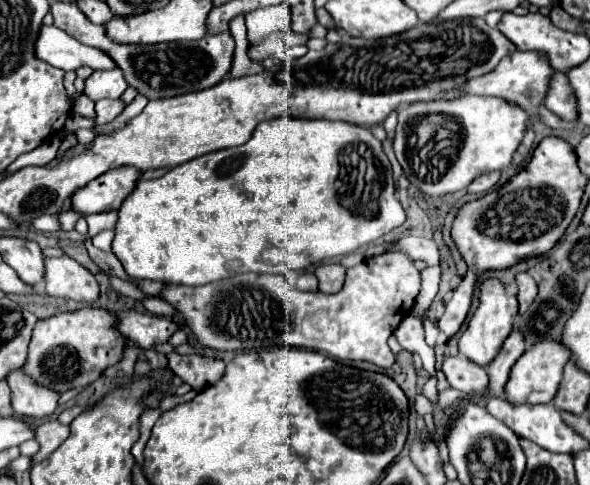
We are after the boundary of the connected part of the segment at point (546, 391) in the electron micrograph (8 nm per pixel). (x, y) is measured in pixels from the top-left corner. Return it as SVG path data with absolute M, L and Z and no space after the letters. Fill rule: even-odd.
M540 340L530 350L526 350L510 372L510 380L504 388L508 402L526 402L526 404L546 404L554 398L558 384L562 380L562 370L570 360L570 350L560 340Z

